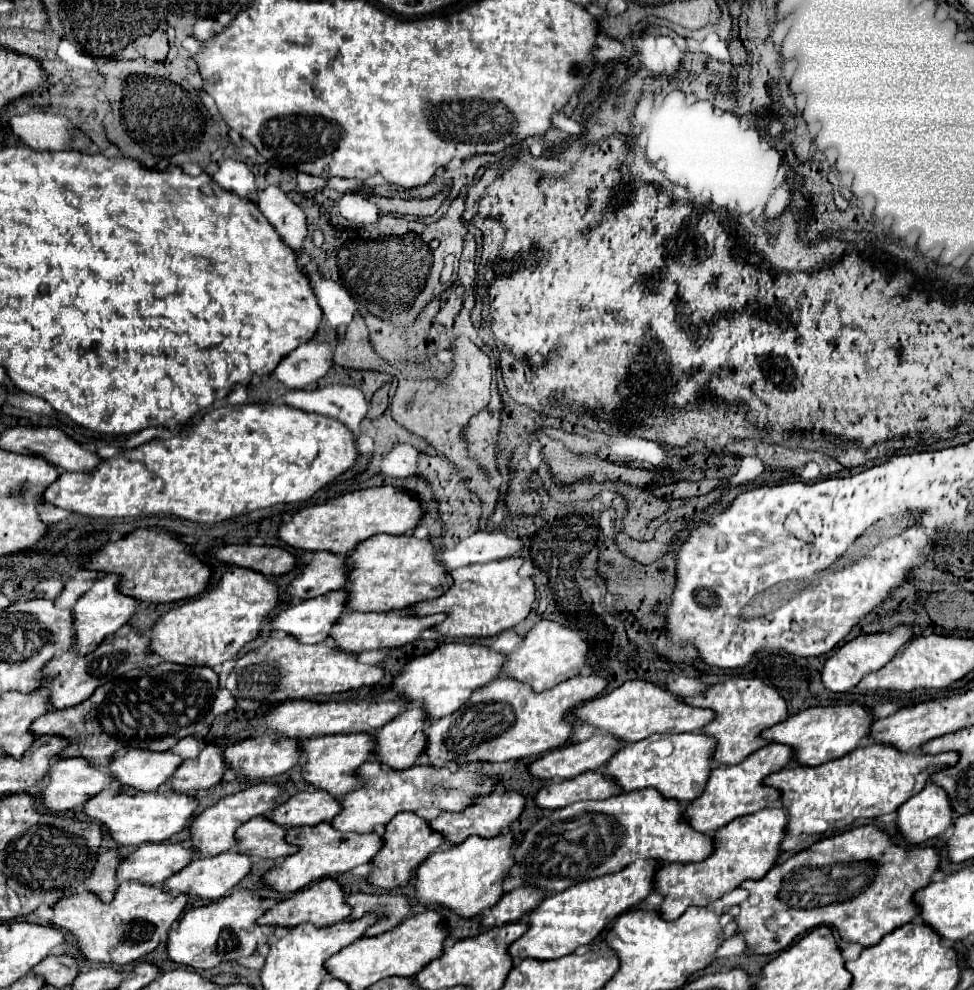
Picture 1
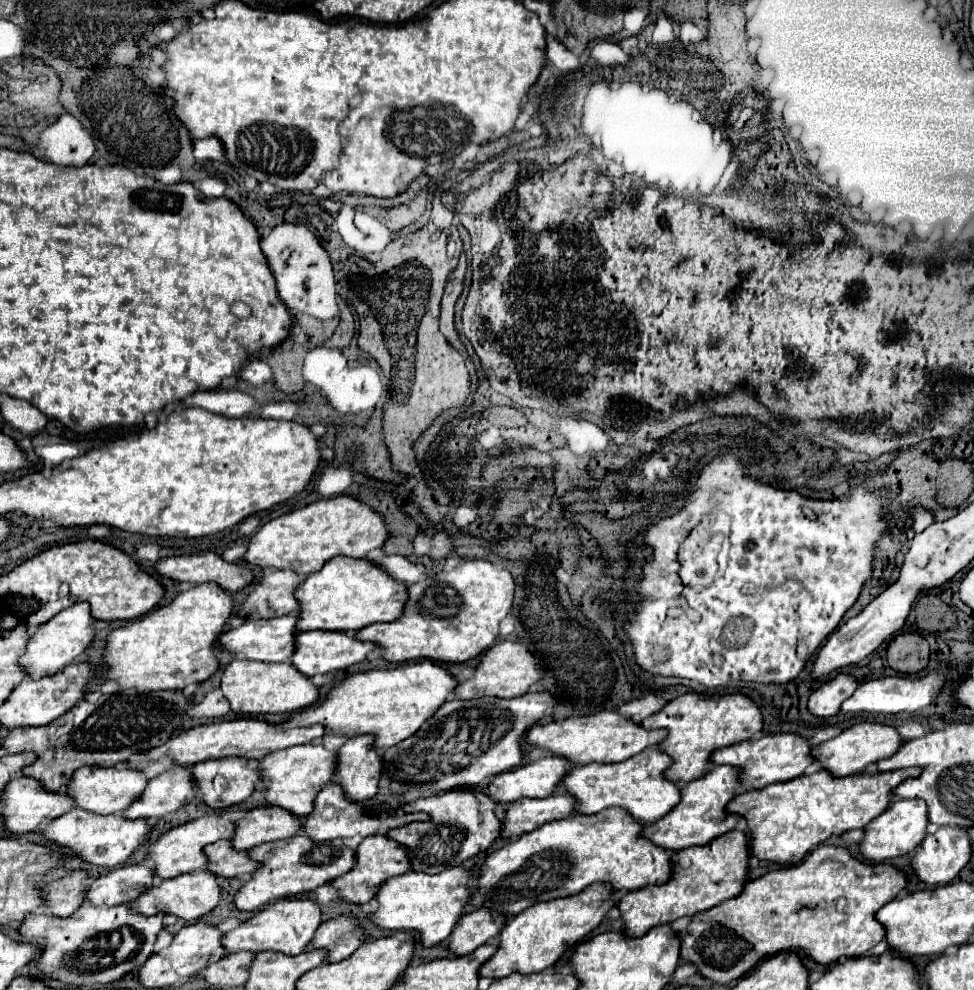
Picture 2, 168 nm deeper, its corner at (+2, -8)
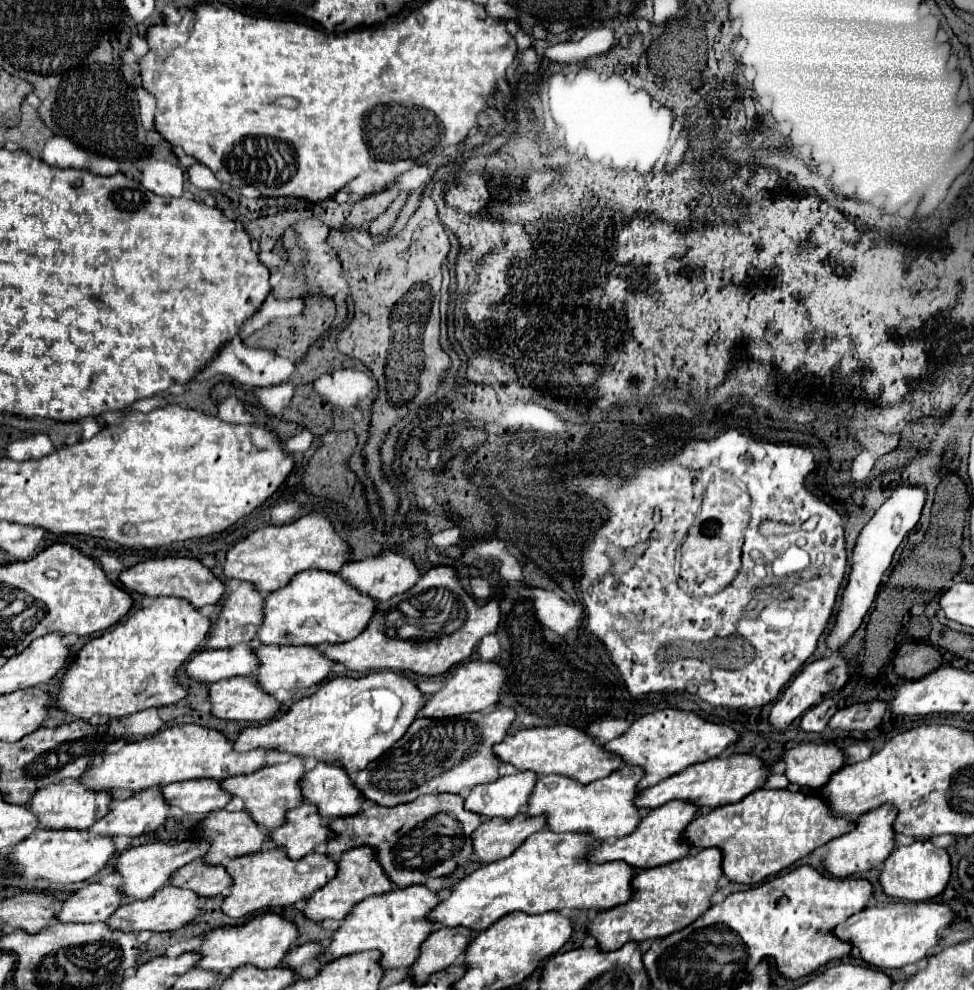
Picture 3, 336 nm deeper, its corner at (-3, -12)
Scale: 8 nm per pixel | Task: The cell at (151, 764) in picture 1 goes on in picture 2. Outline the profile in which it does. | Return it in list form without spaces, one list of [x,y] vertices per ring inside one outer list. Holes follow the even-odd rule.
[[[80,768],[72,774],[70,784],[66,786],[66,794],[74,798],[76,808],[88,810],[92,814],[108,816],[108,814],[120,814],[140,790],[148,784],[148,778],[140,770],[128,770],[128,768]]]

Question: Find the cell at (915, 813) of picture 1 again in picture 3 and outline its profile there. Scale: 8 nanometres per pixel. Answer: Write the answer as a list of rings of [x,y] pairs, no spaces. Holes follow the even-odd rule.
[[[889,804],[859,816],[857,828],[853,832],[847,832],[847,834],[843,834],[843,836],[839,836],[839,838],[835,838],[827,844],[829,854],[825,856],[823,870],[833,878],[845,878],[845,876],[851,876],[851,874],[861,874],[861,872],[867,872],[871,868],[883,866],[885,858],[889,858],[889,854],[897,846],[895,844],[897,832],[893,830],[895,818],[897,818],[897,810]]]

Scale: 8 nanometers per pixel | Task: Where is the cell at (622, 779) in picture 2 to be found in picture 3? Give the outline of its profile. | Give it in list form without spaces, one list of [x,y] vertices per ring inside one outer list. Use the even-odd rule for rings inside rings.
[[[623,766],[621,770],[615,770],[611,776],[601,778],[597,782],[589,782],[589,786],[581,786],[579,782],[573,782],[573,778],[561,778],[559,774],[553,776],[541,776],[531,798],[527,804],[529,816],[547,814],[547,828],[553,832],[591,832],[597,840],[613,840],[629,834],[633,826],[643,818],[641,810],[635,804],[635,796],[641,792],[637,790],[637,782],[645,776],[645,770],[637,766]]]

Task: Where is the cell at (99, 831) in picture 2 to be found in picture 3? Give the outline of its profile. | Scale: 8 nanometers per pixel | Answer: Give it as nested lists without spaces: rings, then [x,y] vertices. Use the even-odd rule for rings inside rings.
[[[35,830],[29,838],[19,842],[9,854],[13,874],[19,874],[27,880],[27,886],[35,886],[37,878],[45,878],[53,888],[55,884],[69,884],[93,878],[103,870],[109,860],[115,856],[113,838],[89,838],[87,830]]]

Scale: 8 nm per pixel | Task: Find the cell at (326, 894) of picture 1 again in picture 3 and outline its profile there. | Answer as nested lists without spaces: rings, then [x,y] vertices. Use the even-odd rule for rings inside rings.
[[[263,912],[243,924],[211,930],[207,934],[207,942],[199,948],[203,960],[197,966],[211,972],[231,972],[243,964],[253,964],[259,968],[275,968],[283,962],[285,954],[295,946],[297,938],[299,938],[299,928],[293,920],[289,920],[283,914]]]

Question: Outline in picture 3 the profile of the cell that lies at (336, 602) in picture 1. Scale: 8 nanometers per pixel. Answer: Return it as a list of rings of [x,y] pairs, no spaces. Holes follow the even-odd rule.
[[[251,640],[229,650],[199,650],[187,664],[187,674],[201,682],[253,674],[253,670],[257,670],[257,658],[253,658],[257,646],[259,642]]]

